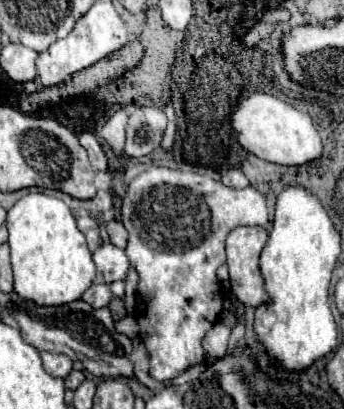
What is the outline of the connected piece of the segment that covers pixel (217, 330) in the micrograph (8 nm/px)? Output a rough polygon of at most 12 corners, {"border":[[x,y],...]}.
{"border":[[215,323],[205,339],[205,359],[227,353],[231,329]]}

